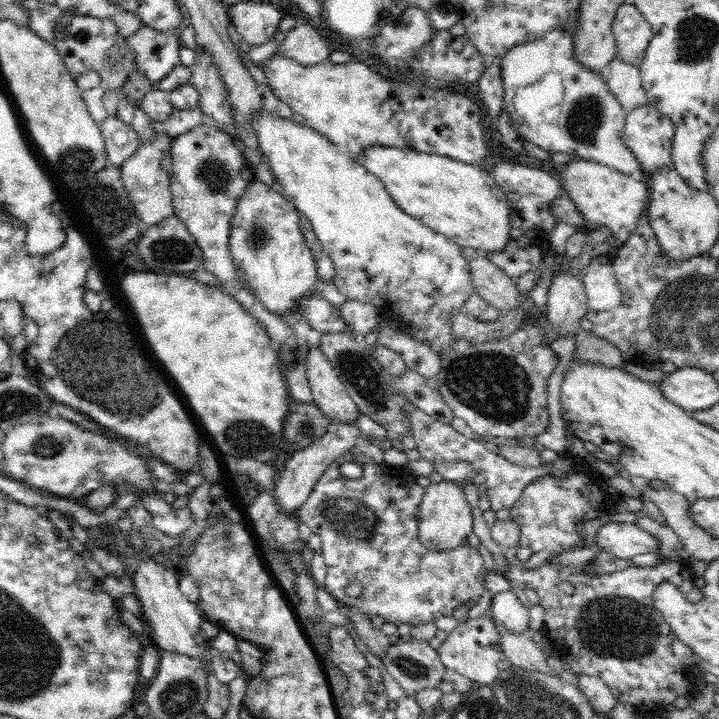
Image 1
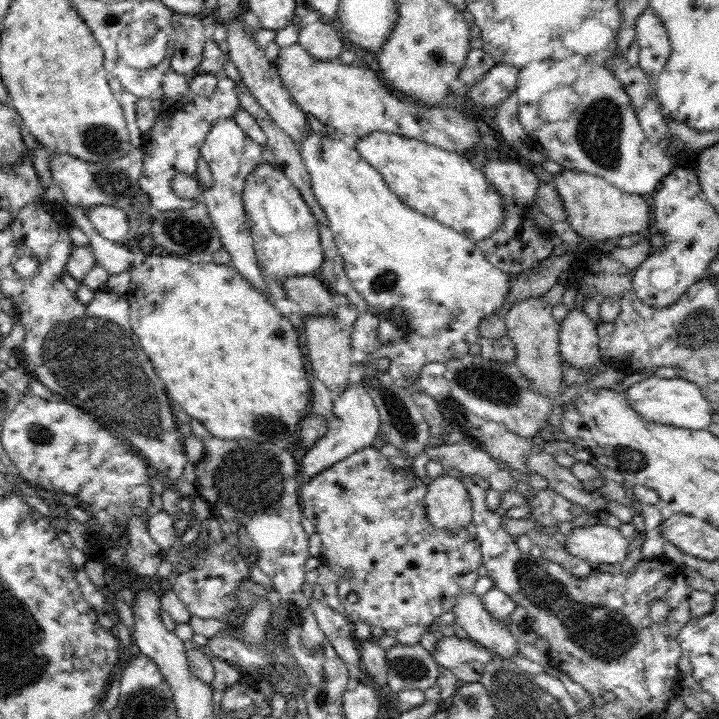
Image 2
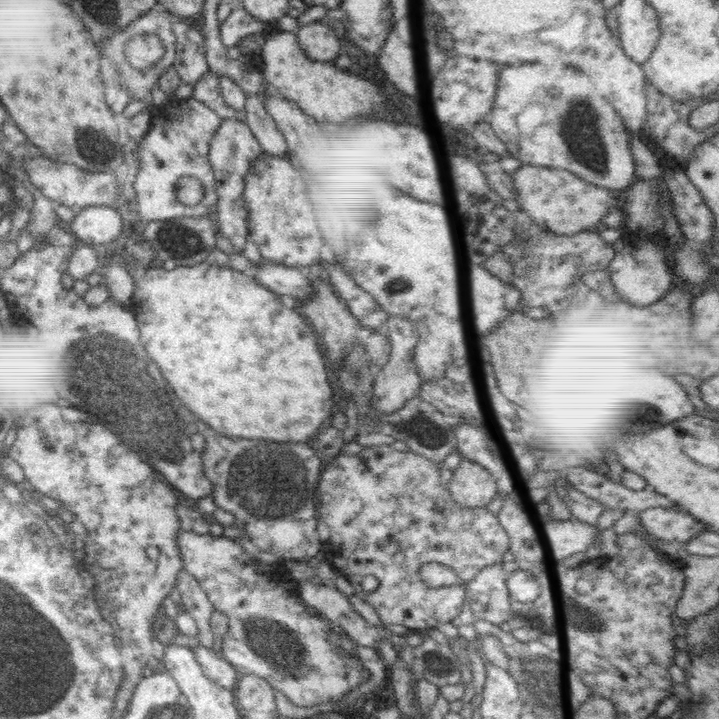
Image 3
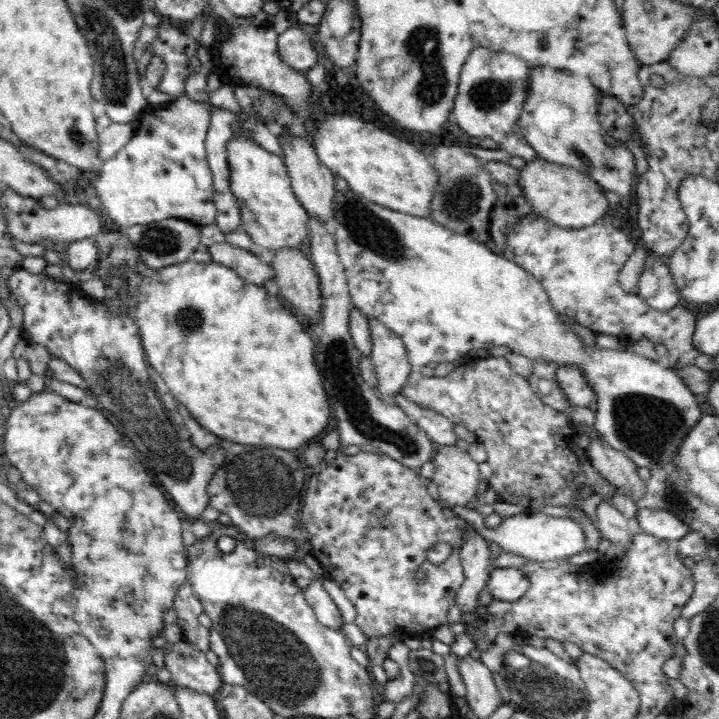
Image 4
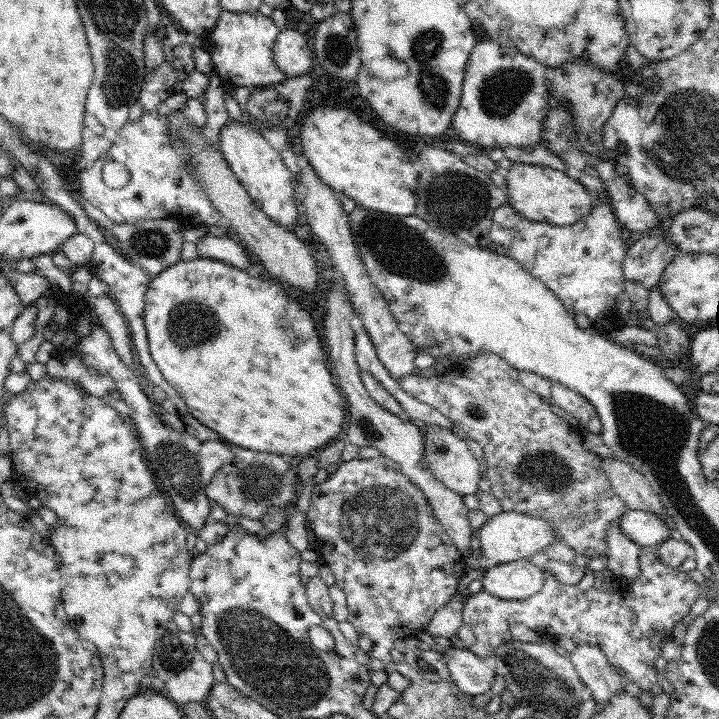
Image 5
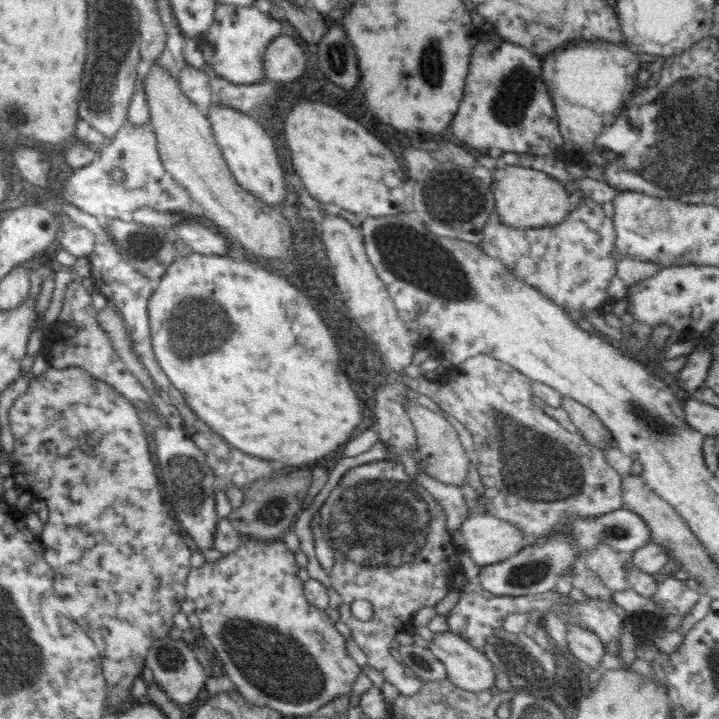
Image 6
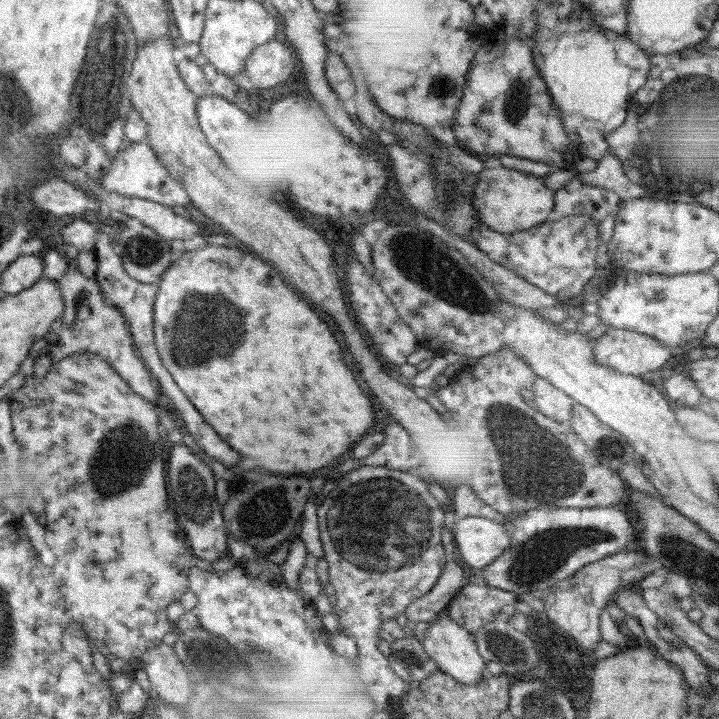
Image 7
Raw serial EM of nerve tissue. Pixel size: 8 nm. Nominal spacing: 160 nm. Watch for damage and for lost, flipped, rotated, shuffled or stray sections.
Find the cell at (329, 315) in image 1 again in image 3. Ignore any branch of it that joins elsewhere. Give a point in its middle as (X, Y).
(295, 282)

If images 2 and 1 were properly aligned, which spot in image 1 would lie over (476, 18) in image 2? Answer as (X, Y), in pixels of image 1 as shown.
(455, 15)

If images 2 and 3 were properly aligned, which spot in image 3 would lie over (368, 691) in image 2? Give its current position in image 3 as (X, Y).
(394, 688)

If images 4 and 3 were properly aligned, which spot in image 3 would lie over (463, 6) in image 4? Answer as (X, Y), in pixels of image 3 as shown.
(440, 11)

